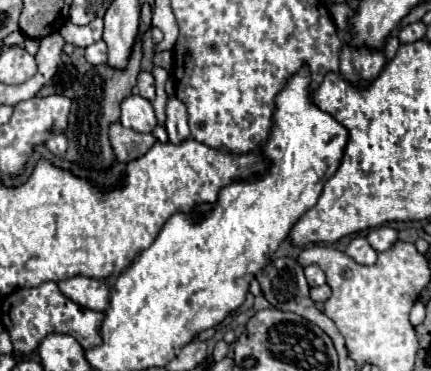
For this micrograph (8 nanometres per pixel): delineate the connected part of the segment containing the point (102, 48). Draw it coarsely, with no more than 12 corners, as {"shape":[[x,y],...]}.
{"shape":[[102,40],[86,48],[86,60],[104,64],[108,48]]}

